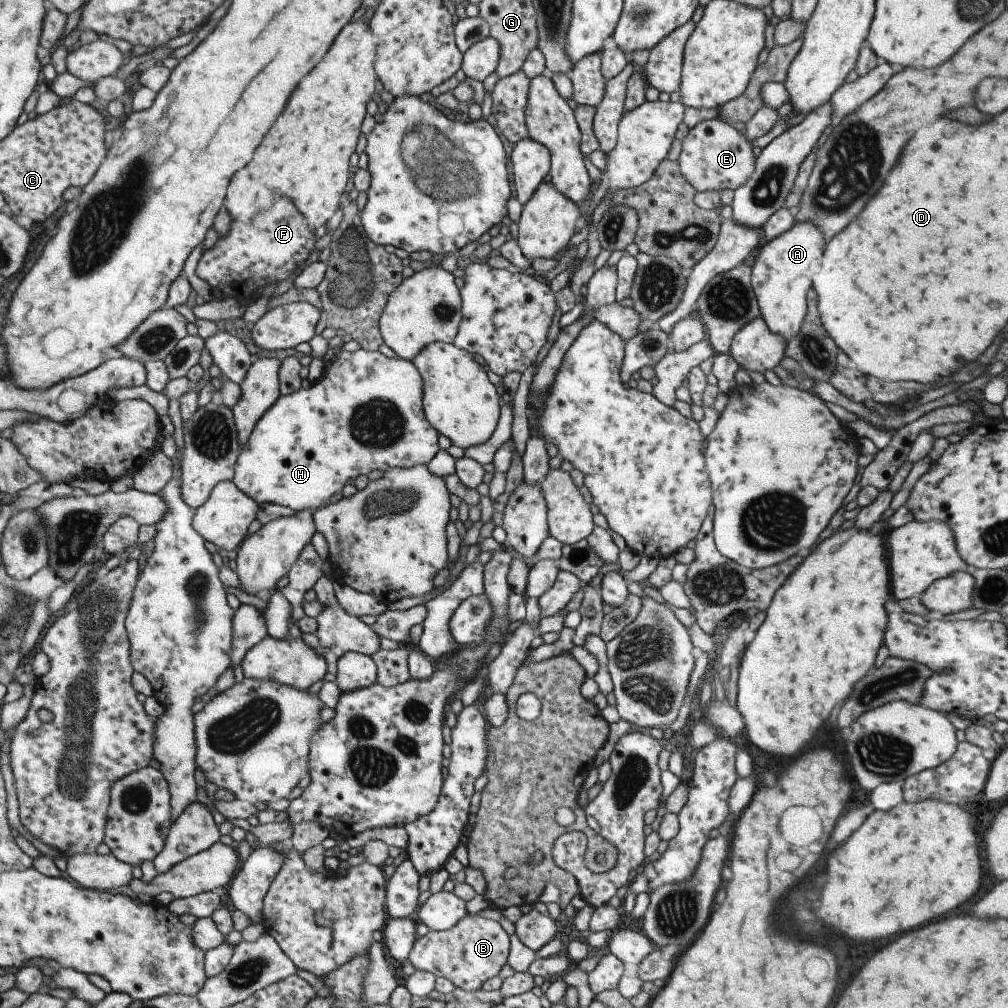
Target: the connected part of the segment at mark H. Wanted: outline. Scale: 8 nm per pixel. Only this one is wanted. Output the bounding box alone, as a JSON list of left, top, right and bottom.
[234,348,440,510]

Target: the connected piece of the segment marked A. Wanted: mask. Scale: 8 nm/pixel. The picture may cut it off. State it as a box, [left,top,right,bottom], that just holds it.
[751,221,827,342]

